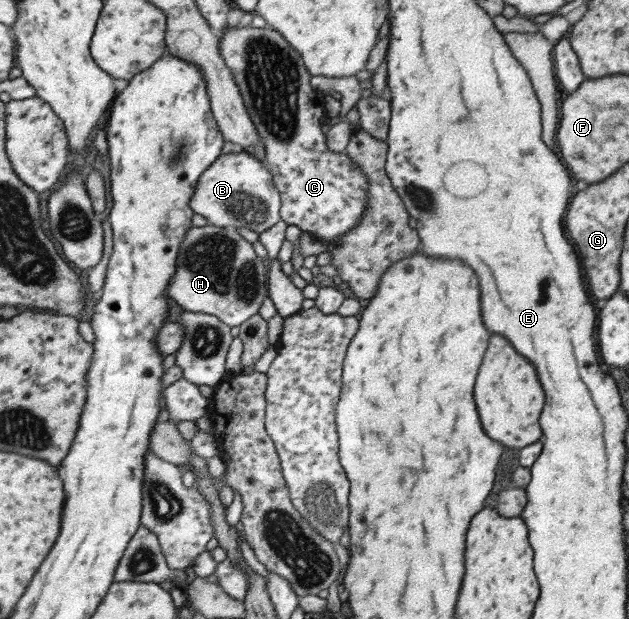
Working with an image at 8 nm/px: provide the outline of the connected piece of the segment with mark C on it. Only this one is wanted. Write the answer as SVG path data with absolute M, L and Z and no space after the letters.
M227 26L221 32L218 38L219 55L233 76L246 112L264 147L263 163L280 198L280 220L287 225L296 225L302 232L311 232L325 243L339 239L361 221L363 209L367 209L368 182L344 151L333 153L326 148L325 136L321 132L321 124L327 117L322 104L324 94L311 87L311 75L305 69L302 57L273 28Z

